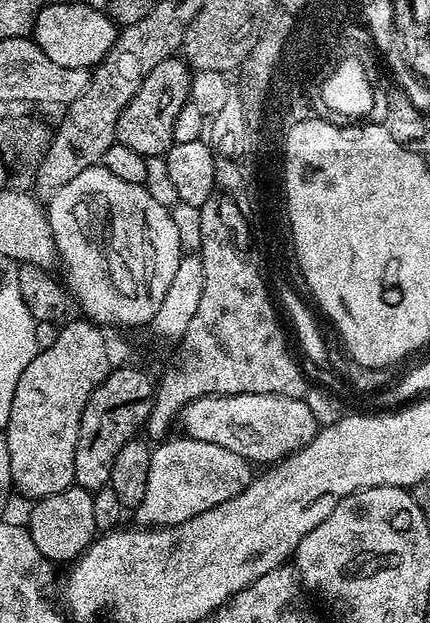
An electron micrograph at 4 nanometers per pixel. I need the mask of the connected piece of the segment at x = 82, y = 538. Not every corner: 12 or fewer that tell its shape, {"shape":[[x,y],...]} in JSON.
{"shape":[[74,486],[32,505],[27,527],[46,560],[93,545],[94,493]]}

